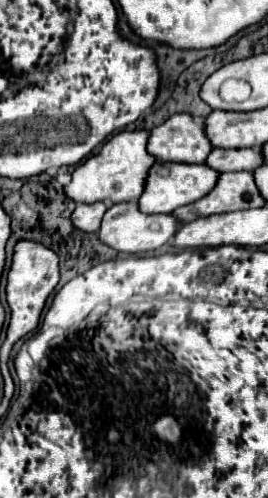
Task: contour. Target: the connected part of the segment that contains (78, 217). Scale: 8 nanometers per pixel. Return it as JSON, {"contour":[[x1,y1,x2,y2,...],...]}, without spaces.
{"contour":[[90,203,90,205,76,205,72,211,72,225,84,233,96,233,98,223,102,221,102,211,106,211,106,203]]}

